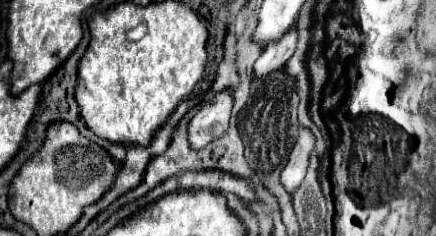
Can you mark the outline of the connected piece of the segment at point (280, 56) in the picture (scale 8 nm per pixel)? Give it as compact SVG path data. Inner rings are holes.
M290 28L278 42L268 44L264 48L264 52L260 54L260 58L254 62L254 78L262 80L266 76L270 76L270 72L282 68L286 64L286 60L294 54L296 50L296 42L298 42L298 32L296 28Z

